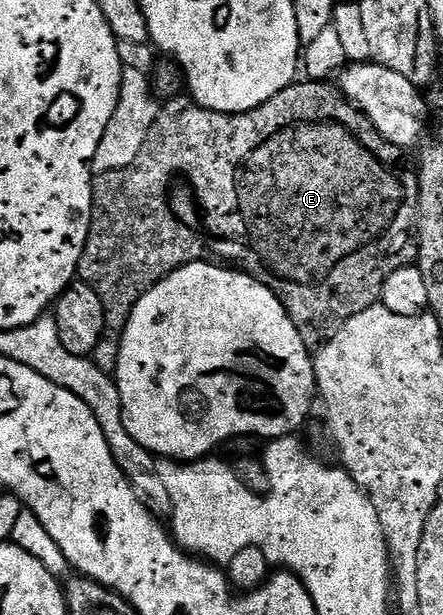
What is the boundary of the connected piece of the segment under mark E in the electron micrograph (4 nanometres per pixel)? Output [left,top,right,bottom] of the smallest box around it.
[78,80,417,348]

